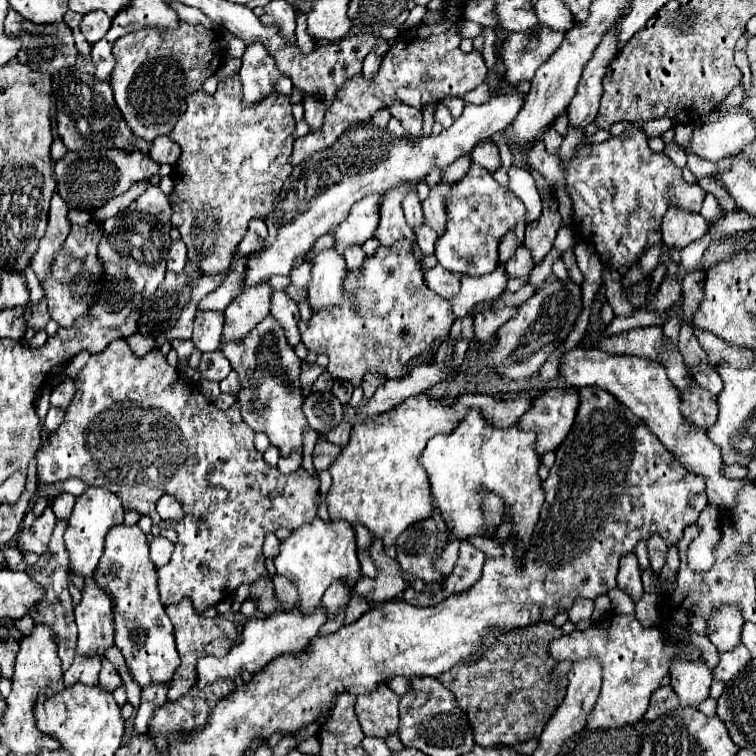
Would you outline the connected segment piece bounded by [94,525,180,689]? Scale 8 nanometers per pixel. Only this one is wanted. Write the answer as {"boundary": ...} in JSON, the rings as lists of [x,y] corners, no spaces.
{"boundary":[[[116,525],[106,535],[104,553],[94,573],[96,581],[114,597],[116,647],[122,651],[132,679],[144,689],[154,683],[170,683],[180,657],[174,645],[174,629],[160,603],[156,567],[150,559],[146,535],[138,525]]]}

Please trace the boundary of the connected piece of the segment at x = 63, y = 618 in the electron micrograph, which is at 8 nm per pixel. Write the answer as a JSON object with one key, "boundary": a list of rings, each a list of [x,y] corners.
{"boundary":[[[58,521],[56,529],[52,533],[50,545],[46,555],[40,555],[40,561],[34,565],[34,579],[40,585],[46,585],[46,601],[34,605],[34,609],[30,609],[30,615],[34,621],[46,621],[46,625],[50,625],[54,629],[54,633],[58,633],[58,657],[62,657],[62,665],[64,671],[70,667],[70,661],[74,659],[76,653],[76,623],[74,623],[74,605],[72,605],[72,597],[68,593],[68,551],[64,545],[64,531],[66,531],[68,523],[66,521]]]}

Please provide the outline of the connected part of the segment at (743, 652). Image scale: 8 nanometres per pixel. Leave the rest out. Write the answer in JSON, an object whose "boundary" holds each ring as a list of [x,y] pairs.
{"boundary":[[[738,645],[734,651],[730,653],[720,653],[720,663],[714,669],[714,677],[720,681],[728,681],[730,677],[734,677],[746,663],[752,661],[750,651],[744,645]]]}

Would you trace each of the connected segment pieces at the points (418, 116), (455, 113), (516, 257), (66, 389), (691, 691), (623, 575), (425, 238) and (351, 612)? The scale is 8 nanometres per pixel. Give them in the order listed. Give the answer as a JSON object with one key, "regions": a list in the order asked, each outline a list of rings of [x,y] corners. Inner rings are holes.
{"regions":[[[[396,99],[388,105],[388,111],[392,117],[396,117],[402,123],[402,127],[406,129],[408,135],[412,135],[412,137],[420,135],[420,131],[422,131],[422,111],[420,109]]],[[[448,97],[446,101],[442,101],[450,111],[452,111],[452,117],[460,117],[462,111],[464,111],[464,105],[466,101],[462,97]]],[[[518,247],[516,253],[504,263],[504,269],[508,275],[516,275],[516,277],[528,277],[528,273],[534,269],[534,263],[532,263],[532,257],[530,257],[530,251],[526,247]]],[[[66,379],[64,383],[60,383],[58,387],[52,389],[52,393],[50,393],[50,403],[52,403],[52,407],[66,409],[66,407],[70,405],[72,397],[74,397],[74,383],[72,383],[72,379]]],[[[680,651],[672,658],[670,665],[671,687],[676,691],[680,699],[680,707],[698,707],[710,693],[710,686],[713,681],[712,670],[706,662],[688,661],[682,659]],[[684,673],[684,677],[680,677]]],[[[628,553],[620,559],[620,571],[618,571],[618,587],[624,589],[634,601],[640,599],[642,595],[642,581],[640,581],[640,565],[636,553]]],[[[422,223],[422,225],[418,225],[416,229],[414,229],[414,233],[416,233],[416,241],[418,241],[418,247],[422,249],[422,253],[424,255],[430,255],[432,251],[434,251],[434,241],[436,241],[436,231],[430,227],[430,225],[426,225],[426,223]]],[[[352,597],[348,607],[346,607],[346,619],[344,625],[352,625],[354,621],[358,621],[366,611],[370,609],[370,605],[366,601],[358,601],[358,597]]]]}

